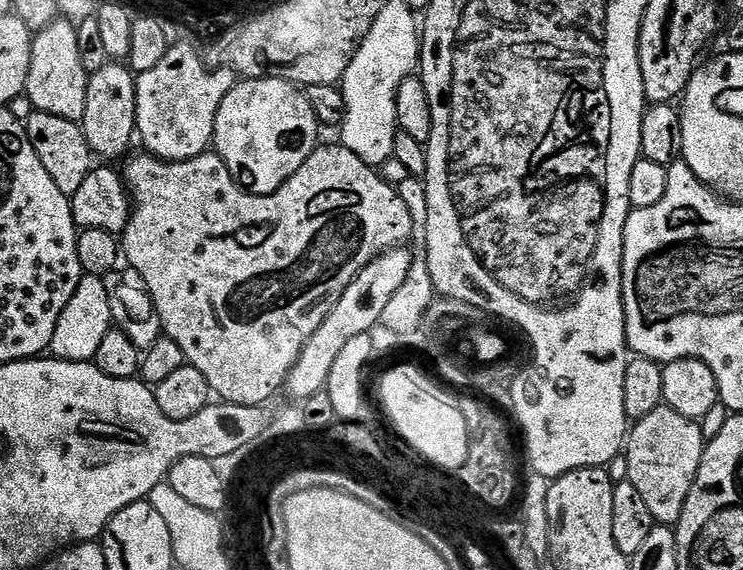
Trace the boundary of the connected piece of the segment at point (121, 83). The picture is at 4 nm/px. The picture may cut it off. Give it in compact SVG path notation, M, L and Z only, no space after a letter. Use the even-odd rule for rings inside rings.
M110 62L102 66L102 70L91 73L88 77L88 93L86 94L86 114L82 121L82 127L86 134L86 142L92 148L97 157L105 156L105 161L112 162L115 156L120 156L137 135L136 130L136 76L127 63Z

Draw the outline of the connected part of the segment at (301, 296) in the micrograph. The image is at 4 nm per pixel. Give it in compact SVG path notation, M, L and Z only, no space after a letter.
M327 142L321 143L310 154L310 158L306 158L306 162L302 162L302 166L298 166L298 170L294 170L292 177L290 177L279 190L269 196L256 196L252 192L247 192L245 188L241 188L240 185L236 183L235 178L230 174L226 162L222 162L222 158L216 155L215 151L212 150L203 152L198 158L190 158L189 160L160 160L158 157L151 154L143 155L144 156L134 157L125 168L122 168L123 181L127 185L127 189L131 195L131 203L134 205L131 209L128 225L126 225L122 233L122 256L126 261L127 267L137 271L138 274L142 276L143 281L146 282L146 288L149 290L150 297L153 299L154 306L157 308L158 317L161 318L163 335L174 338L174 342L178 342L178 346L182 349L185 361L192 364L194 370L199 370L199 372L204 375L213 393L226 404L254 406L255 408L267 405L269 403L267 400L270 399L279 388L281 391L281 389L287 385L290 370L298 362L298 358L302 354L306 342L310 342L310 334L314 334L314 330L318 330L318 326L322 326L322 322L326 322L326 314L330 314L330 310L334 310L334 306L338 306L342 294L346 294L346 286L350 286L350 282L354 282L354 278L358 278L358 274L373 258L391 248L399 248L407 245L409 243L408 239L412 236L412 212L408 209L407 202L396 193L399 191L397 191L393 185L386 183L383 175L381 175L377 169L370 167L366 162L362 162L362 158L358 158L358 154L354 154L354 150L346 150L343 144L339 142L333 142L333 144L327 144Z

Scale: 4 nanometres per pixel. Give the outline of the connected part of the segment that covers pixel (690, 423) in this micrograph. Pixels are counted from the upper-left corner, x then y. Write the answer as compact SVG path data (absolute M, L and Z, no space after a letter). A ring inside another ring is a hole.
M667 406L650 410L646 418L631 425L626 437L626 480L642 494L657 525L675 526L682 518L682 506L690 494L690 486L694 486L698 466L702 466L706 435L700 427L697 421Z

